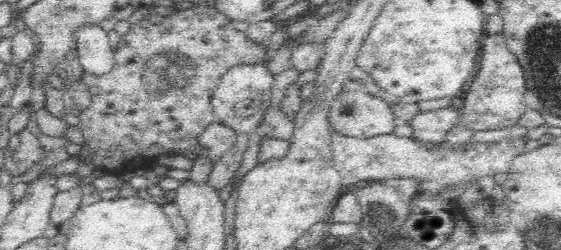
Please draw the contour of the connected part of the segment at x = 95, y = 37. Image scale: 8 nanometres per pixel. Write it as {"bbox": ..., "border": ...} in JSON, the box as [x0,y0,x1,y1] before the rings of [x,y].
{"bbox":[75,24,114,76],"border":[[[85,24],[75,33],[77,57],[84,71],[104,76],[114,68],[114,52],[100,24]]]}

